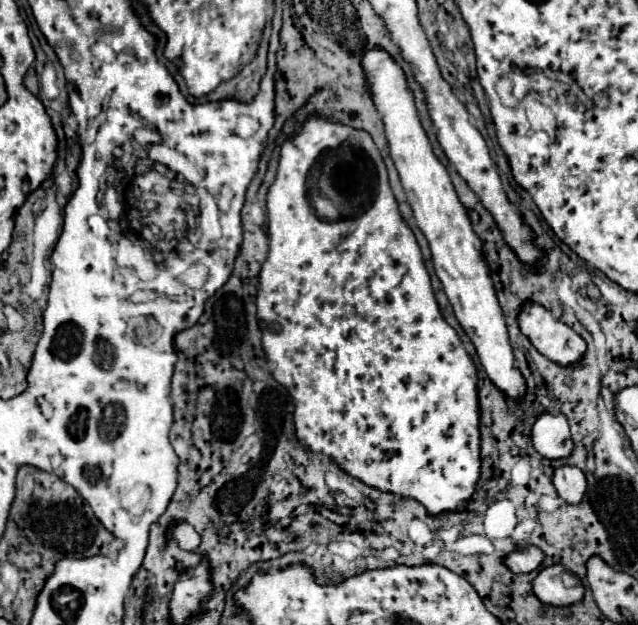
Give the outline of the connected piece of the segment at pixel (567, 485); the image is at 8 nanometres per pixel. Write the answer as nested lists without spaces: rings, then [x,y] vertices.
[[[563,466],[555,470],[553,484],[557,488],[557,494],[567,504],[579,504],[583,500],[583,494],[587,490],[585,474],[575,466]]]

